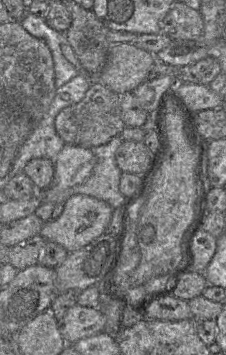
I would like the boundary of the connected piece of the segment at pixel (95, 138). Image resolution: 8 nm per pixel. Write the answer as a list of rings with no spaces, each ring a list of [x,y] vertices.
[[[93,81],[84,98],[62,109],[55,118],[55,129],[66,144],[93,148],[109,142],[120,135],[125,127],[122,119],[120,94],[107,88],[99,81]]]

